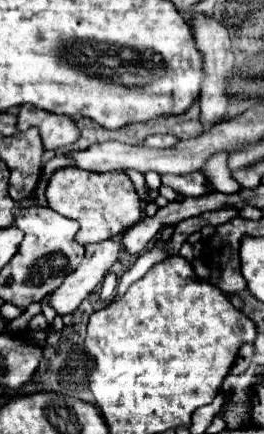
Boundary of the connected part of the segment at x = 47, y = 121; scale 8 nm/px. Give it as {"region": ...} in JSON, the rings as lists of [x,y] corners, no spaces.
{"region":[[[31,107],[31,117],[27,119],[25,127],[37,127],[41,131],[41,139],[45,149],[61,149],[71,143],[75,143],[81,135],[79,127],[71,117],[55,115],[55,113],[43,113],[41,109]]]}

